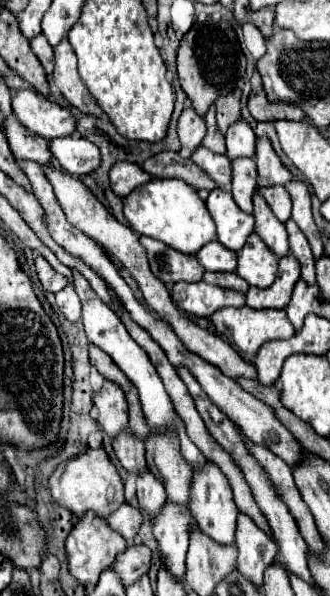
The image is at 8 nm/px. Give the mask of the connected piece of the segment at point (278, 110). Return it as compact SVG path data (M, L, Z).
M255 73L255 77L251 79L251 85L253 85L253 91L249 95L249 113L253 115L253 119L257 121L277 121L277 119L301 121L303 119L303 111L297 105L267 101L259 73Z

